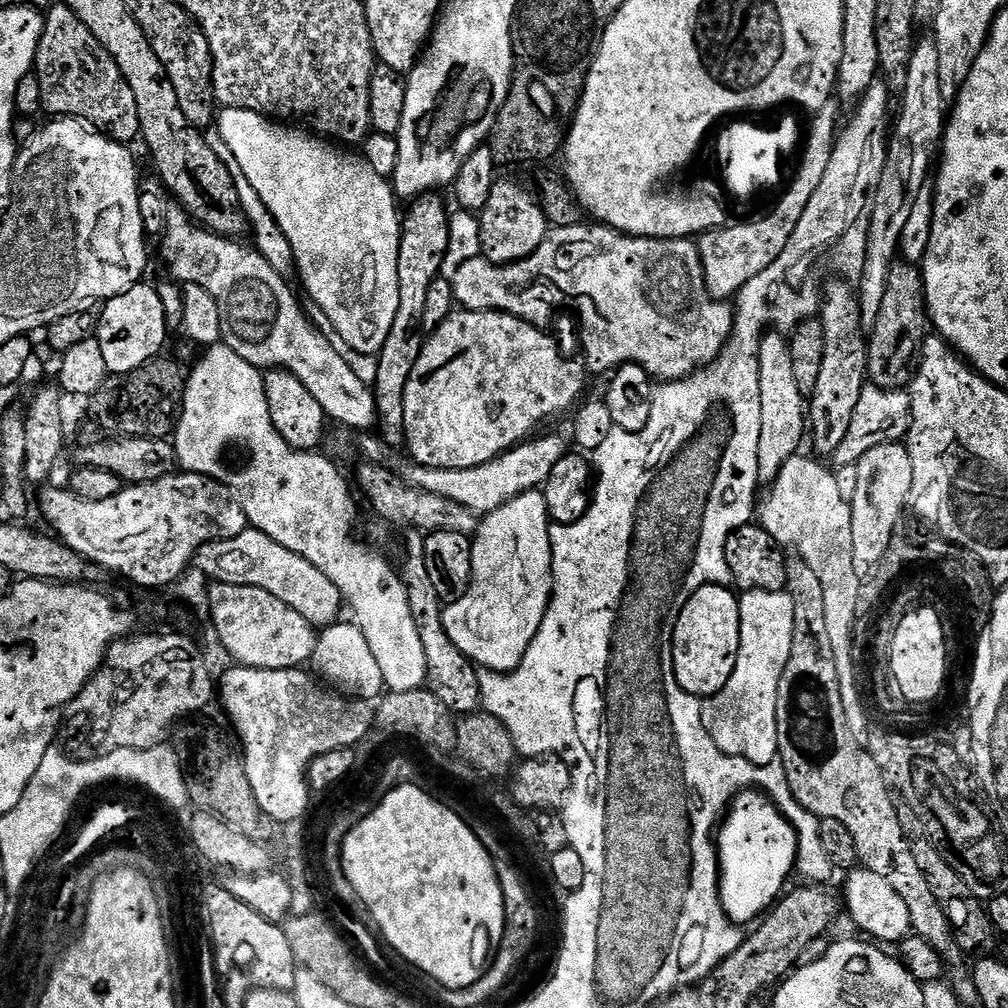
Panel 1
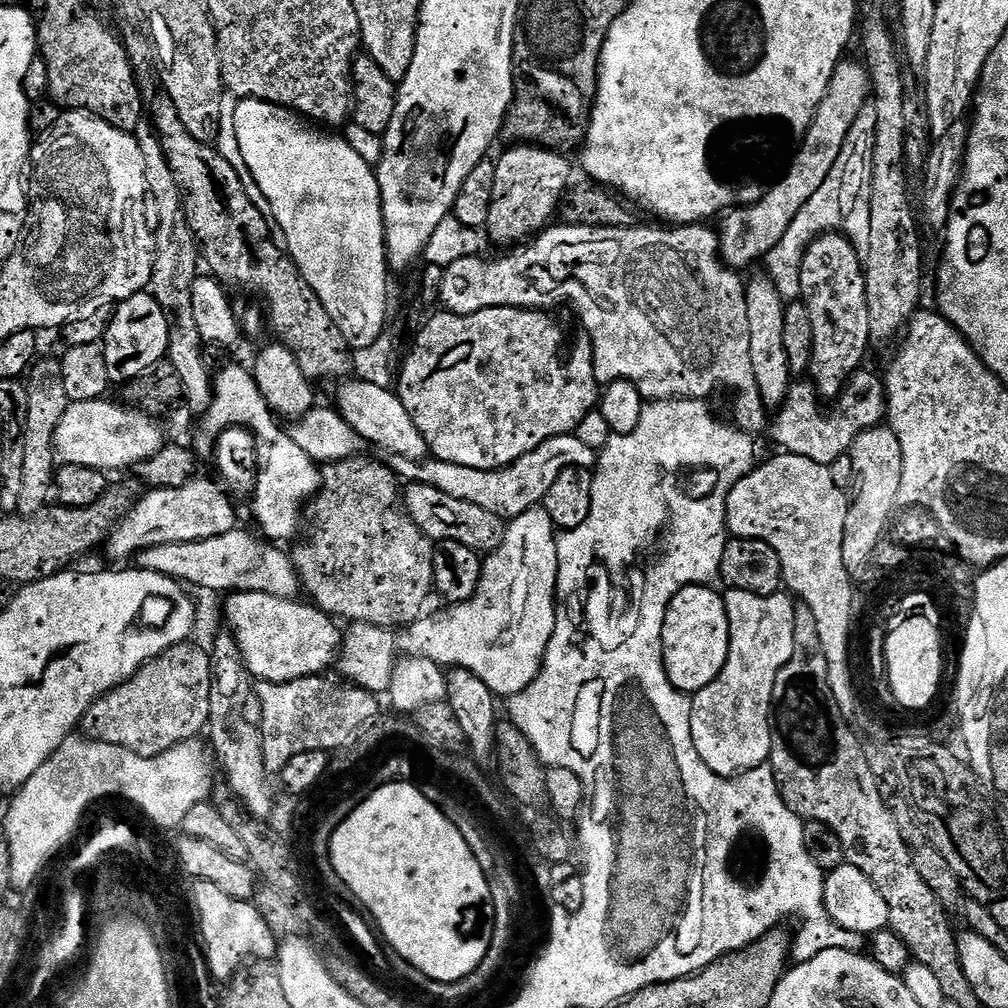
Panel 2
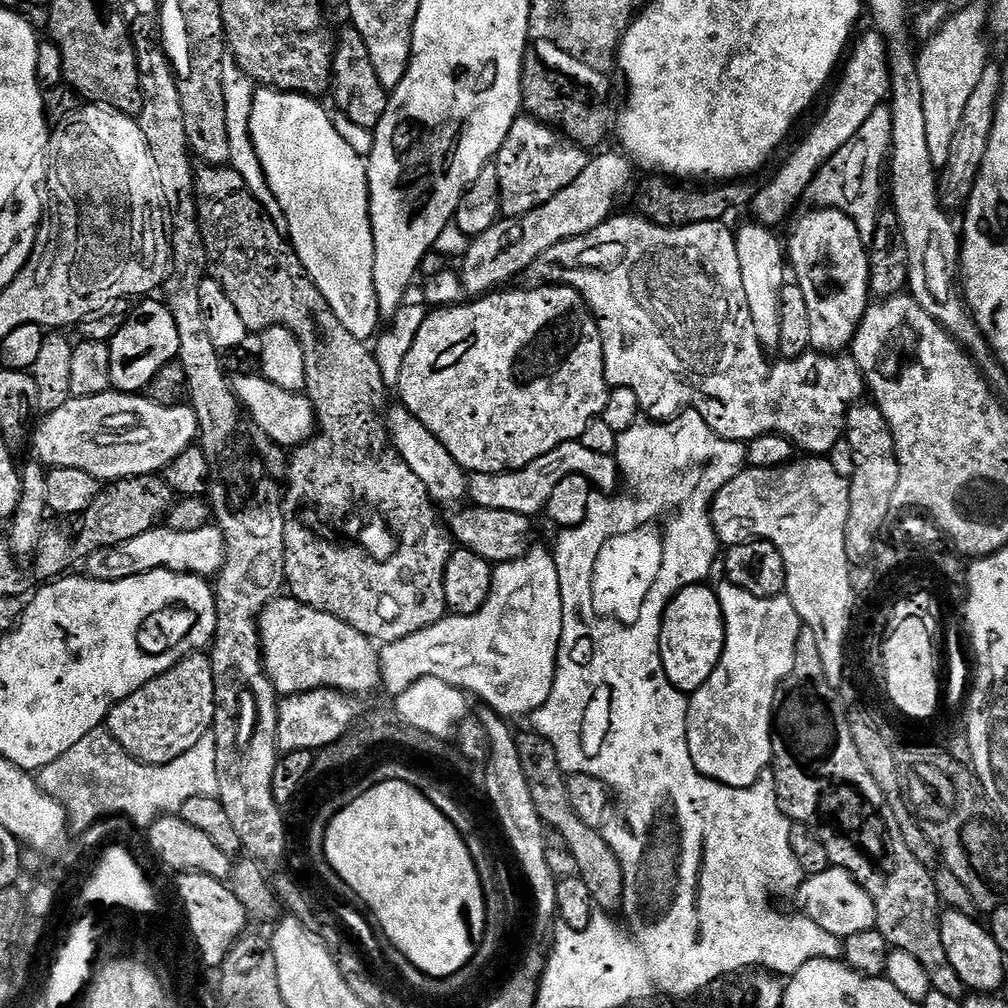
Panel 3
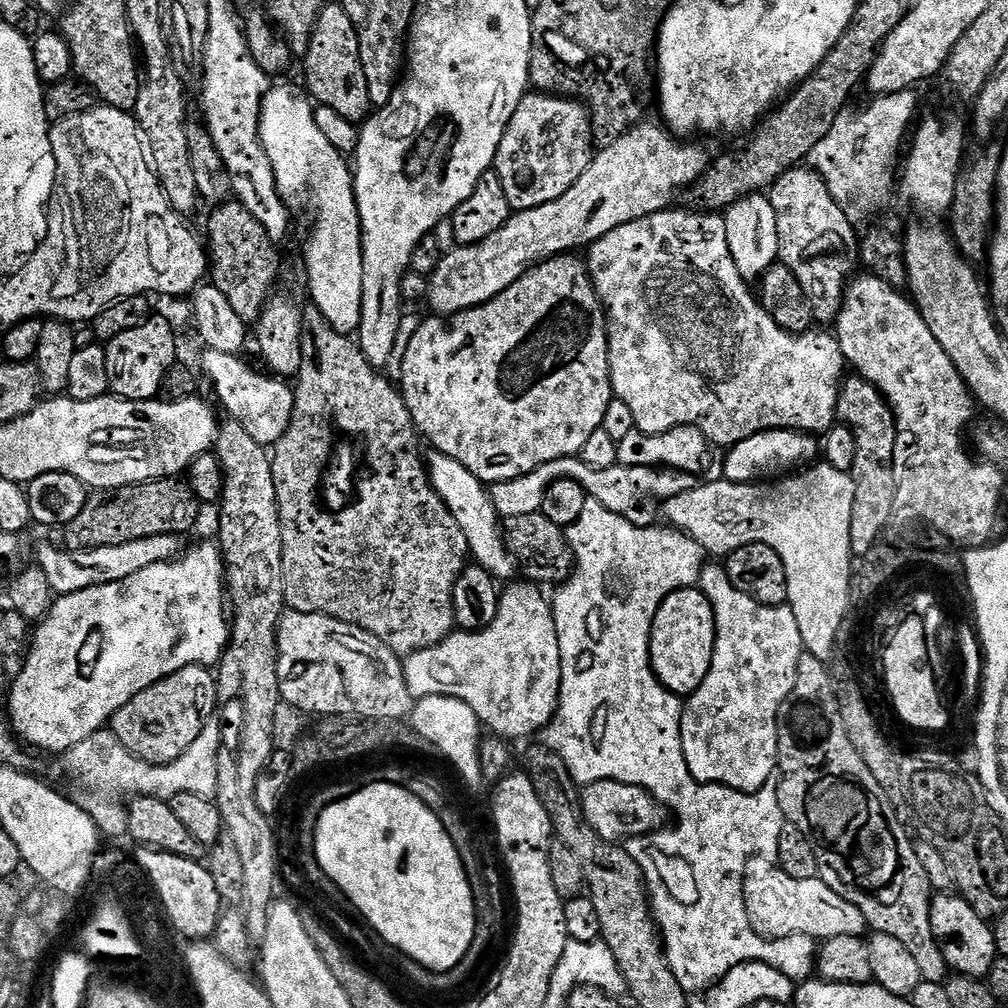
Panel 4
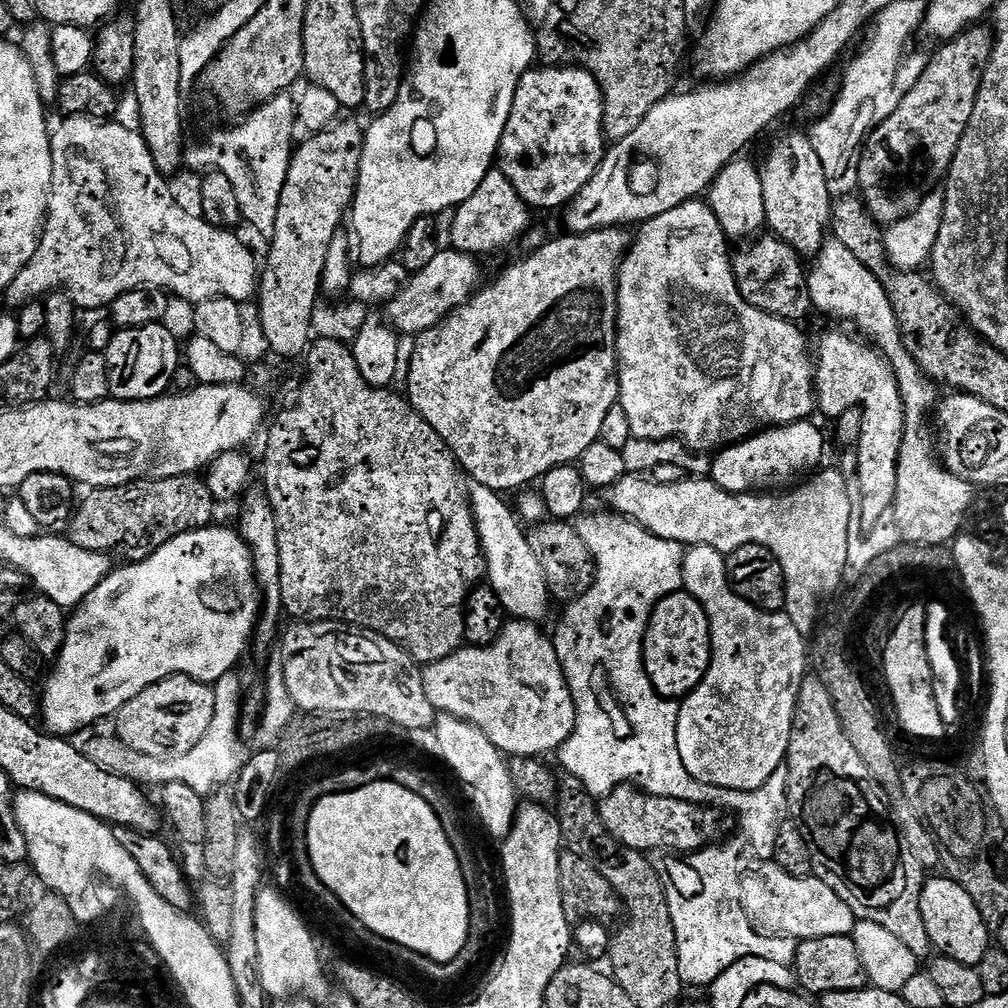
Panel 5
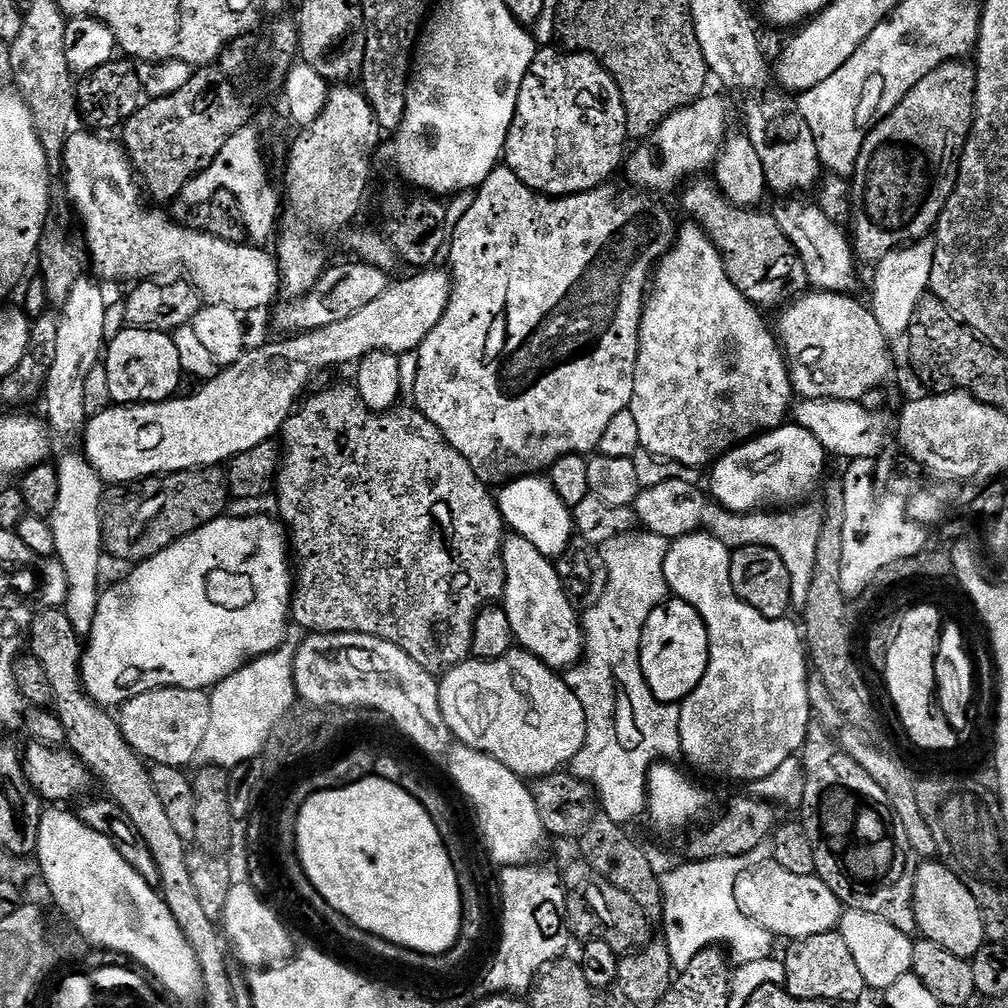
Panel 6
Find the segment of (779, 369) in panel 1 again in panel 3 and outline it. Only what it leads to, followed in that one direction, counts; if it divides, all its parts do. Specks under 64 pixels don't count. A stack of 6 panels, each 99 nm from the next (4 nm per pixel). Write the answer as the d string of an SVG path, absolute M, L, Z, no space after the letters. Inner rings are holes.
M758 222L744 225L735 233L738 264L741 267L742 286L746 293L747 309L750 310L754 332L765 351L774 352L780 347L778 306L781 290L788 280L788 268L783 243L771 233L767 225Z

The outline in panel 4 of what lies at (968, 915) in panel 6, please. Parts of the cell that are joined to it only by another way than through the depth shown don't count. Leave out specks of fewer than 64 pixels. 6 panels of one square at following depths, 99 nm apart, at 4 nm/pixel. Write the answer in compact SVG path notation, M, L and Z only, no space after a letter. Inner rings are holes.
M959 894L933 895L930 906L930 926L939 942L949 969L961 976L987 977L997 958L993 925L983 920Z

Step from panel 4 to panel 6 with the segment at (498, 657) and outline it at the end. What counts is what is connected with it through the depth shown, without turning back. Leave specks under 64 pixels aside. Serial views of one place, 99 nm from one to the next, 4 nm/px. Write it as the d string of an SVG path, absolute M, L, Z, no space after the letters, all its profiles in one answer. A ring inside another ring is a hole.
M513 650L508 652L502 658L494 658L493 660L477 660L469 658L463 664L456 664L447 669L439 677L440 685L440 705L442 706L442 718L446 718L446 726L451 730L453 737L459 743L465 744L468 748L478 750L482 754L486 754L490 758L494 758L498 762L502 762L502 766L506 766L514 774L518 774L521 778L539 778L548 776L552 772L559 772L565 766L571 765L572 760L582 750L582 746L586 742L586 714L582 702L578 702L576 695L568 689L568 681L559 671L546 667L538 658L534 658L528 652L523 650Z

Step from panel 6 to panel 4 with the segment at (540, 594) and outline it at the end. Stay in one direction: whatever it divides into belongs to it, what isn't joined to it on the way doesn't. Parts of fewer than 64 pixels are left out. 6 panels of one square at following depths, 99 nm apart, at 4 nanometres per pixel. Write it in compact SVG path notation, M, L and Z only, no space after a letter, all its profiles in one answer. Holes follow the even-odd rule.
M432 450L427 453L426 467L428 469L428 483L440 495L442 502L454 514L454 522L462 526L462 534L466 534L466 542L471 559L496 577L497 581L508 582L518 567L517 561L506 547L506 536L502 531L502 518L496 512L489 489L483 480L478 479L462 462L450 458L446 454Z

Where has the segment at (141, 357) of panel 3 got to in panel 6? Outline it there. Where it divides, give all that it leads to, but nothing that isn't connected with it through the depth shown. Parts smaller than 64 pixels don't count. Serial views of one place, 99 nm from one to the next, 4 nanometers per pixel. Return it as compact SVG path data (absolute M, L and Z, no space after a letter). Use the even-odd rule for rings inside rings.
M125 327L113 341L106 344L106 355L102 363L106 370L106 378L110 378L110 398L120 406L134 404L160 404L164 400L173 399L180 392L180 363L174 350L174 342L167 332L142 330Z

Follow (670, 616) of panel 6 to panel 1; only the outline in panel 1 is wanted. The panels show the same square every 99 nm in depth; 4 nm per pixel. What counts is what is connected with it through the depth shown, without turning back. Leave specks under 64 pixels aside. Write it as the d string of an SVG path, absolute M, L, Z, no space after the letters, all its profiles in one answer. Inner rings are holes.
M716 584L702 586L686 602L672 631L672 661L678 686L691 696L707 698L718 694L738 662L740 645L740 601L731 587Z

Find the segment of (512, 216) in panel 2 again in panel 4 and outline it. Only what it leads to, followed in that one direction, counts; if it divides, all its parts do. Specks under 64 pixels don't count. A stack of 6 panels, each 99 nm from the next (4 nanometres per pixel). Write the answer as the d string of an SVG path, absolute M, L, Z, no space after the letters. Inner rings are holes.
M526 94L520 99L518 110L514 110L502 134L494 170L502 182L509 209L521 212L546 206L546 202L554 202L554 198L562 198L562 194L566 194L566 190L570 190L570 186L574 186L574 182L578 182L578 178L586 174L586 170L592 165L593 155L592 117L588 115L585 105L579 100L562 96Z

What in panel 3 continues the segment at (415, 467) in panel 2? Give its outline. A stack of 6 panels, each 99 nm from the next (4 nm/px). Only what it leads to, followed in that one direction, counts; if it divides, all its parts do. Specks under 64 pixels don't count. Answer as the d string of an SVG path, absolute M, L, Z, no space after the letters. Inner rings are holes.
M571 440L550 450L550 454L542 454L542 458L534 458L530 466L513 472L471 473L466 480L466 496L476 508L506 510L532 518L535 517L535 512L543 513L547 509L550 494L554 494L554 486L558 486L558 482L562 482L562 478L567 476L586 478L593 489L604 494L615 493L616 480L618 484L621 479L615 455L594 454L594 450L586 450L586 446L582 446L579 440Z

